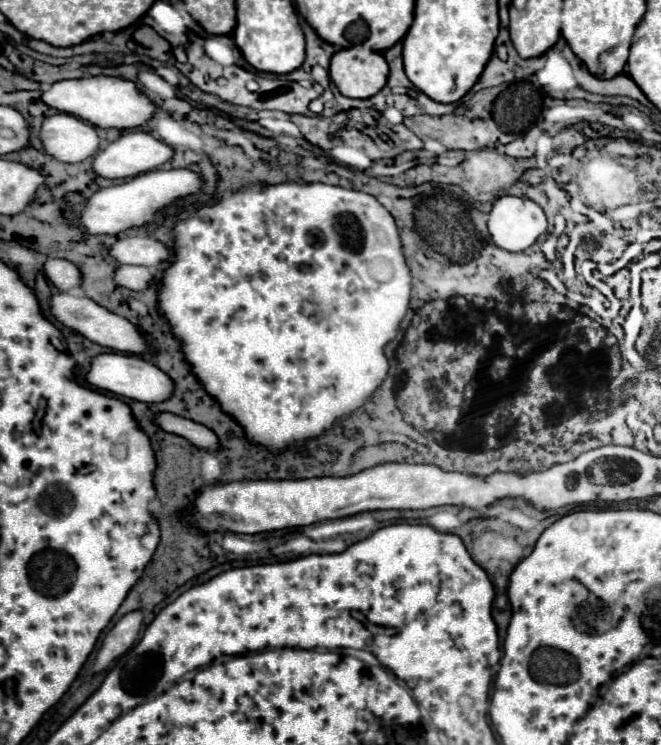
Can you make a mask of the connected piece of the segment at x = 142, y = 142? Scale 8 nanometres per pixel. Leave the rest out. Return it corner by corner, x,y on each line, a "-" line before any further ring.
125,131
125,133
119,135
119,139
109,143
107,149
99,151
93,157
91,169
97,177
103,177
103,179
127,179
127,177
133,177
133,175
139,175
139,173
145,173
145,171
153,171
159,165
167,163
171,157
173,157
173,149
169,145
165,145
163,141
151,137
149,133
145,133
145,131

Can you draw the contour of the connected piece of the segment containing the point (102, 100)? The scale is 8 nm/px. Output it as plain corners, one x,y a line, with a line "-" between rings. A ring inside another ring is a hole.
87,77
87,79
59,81
41,93
41,101
47,107
57,109
61,113
77,115
79,119
95,127
117,127
117,129
135,129
147,123
155,111
153,103
137,91
135,83
115,77

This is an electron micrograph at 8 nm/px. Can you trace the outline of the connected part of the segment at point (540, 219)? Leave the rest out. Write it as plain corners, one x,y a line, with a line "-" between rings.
503,195
493,203
487,229
495,247
521,253
545,233
547,219
531,199

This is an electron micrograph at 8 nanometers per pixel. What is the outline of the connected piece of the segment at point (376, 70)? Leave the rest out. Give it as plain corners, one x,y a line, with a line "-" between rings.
351,47
333,55
329,77
341,95
369,99
385,87
389,67
381,53
369,51
367,47

